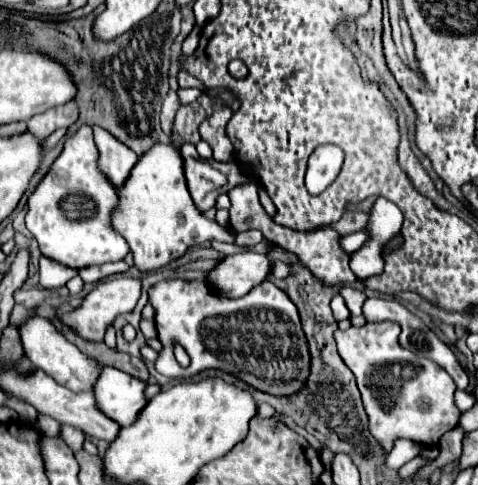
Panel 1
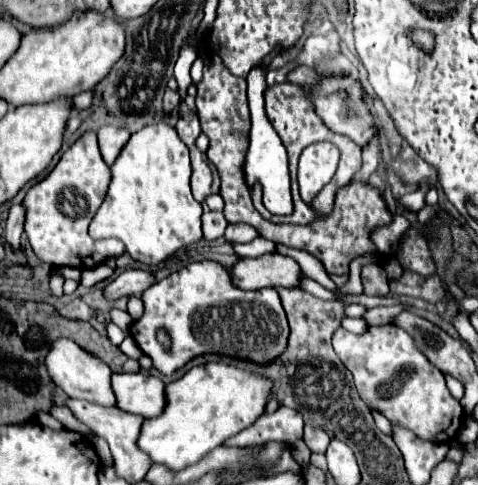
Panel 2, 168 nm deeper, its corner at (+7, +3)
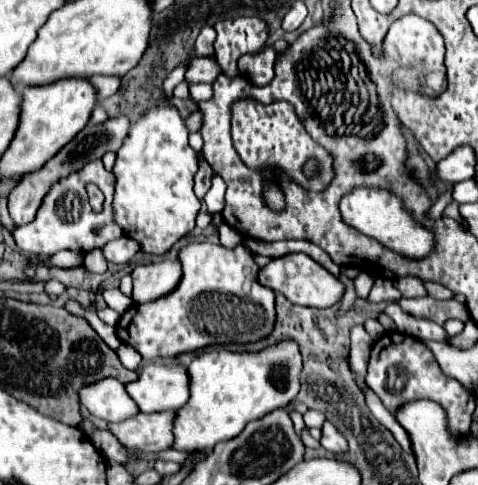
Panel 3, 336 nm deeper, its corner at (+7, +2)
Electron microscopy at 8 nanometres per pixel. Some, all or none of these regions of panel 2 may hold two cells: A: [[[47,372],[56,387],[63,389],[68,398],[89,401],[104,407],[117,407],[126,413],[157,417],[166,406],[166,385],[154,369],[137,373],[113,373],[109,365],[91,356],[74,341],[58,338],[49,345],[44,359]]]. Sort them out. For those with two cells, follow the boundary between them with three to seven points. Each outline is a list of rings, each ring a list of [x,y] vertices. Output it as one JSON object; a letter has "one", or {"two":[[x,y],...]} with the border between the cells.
{"A":{"two":[[113,373],[109,379],[113,395],[116,398],[116,406]]}}

